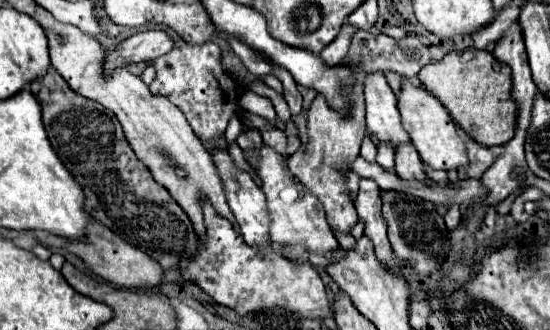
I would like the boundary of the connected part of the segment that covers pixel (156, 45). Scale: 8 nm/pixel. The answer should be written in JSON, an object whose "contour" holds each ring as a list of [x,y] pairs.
{"contour":[[[145,30],[119,42],[107,52],[103,74],[111,76],[117,68],[125,68],[137,62],[151,62],[173,48],[173,40],[163,30]]]}

